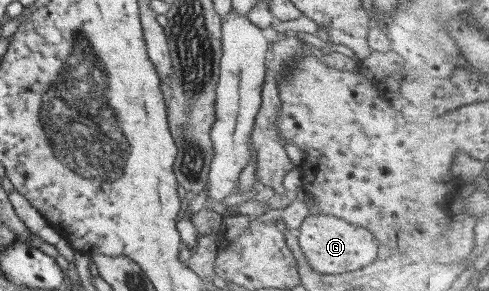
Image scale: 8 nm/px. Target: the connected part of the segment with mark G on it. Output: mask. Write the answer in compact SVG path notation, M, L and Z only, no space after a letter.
M310 214L298 226L296 232L299 248L314 272L341 274L359 270L371 264L377 255L376 237L367 228L354 226L341 218L329 214Z

